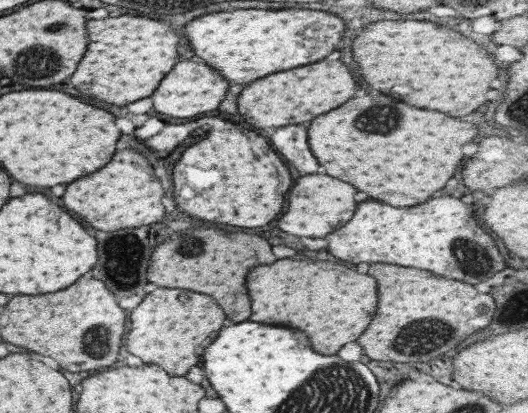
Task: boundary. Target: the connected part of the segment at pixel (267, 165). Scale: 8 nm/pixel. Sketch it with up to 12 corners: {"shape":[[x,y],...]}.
{"shape":[[215,117],[179,155],[179,209],[263,227],[291,187],[261,135]]}

